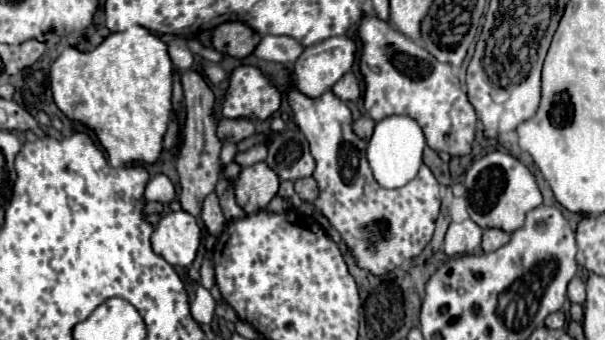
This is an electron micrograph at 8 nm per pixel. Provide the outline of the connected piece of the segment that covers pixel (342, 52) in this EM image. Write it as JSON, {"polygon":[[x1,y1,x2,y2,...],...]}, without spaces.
{"polygon":[[335,36,305,48,295,62,297,88,317,98,329,90,345,72,351,70,357,54,357,42,349,36]]}

